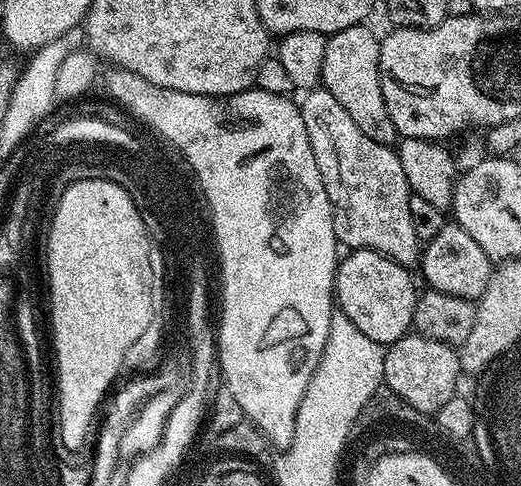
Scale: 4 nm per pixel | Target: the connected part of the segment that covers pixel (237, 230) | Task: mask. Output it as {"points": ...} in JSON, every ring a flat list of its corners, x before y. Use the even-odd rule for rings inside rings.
{"points":[[109,69,105,75,105,87,109,90,109,95,114,99,116,106,120,107,133,107,133,112,136,114,143,114,150,117,151,121,154,122,157,128,161,131,165,131,166,137,169,139,177,139,181,143,182,147,187,148,187,153,189,154,189,160,197,166,199,170,200,179,205,179,205,188,207,193,210,194,211,198,214,199,214,210,215,210,215,227,216,233,221,235,223,245,221,247,221,252,225,255,225,269,223,275,223,289,221,294,223,295,223,330,221,330,221,356,223,356,223,367,227,369,227,374,229,375,229,384,231,384,231,391,237,393,241,400,243,401,243,406,251,411,253,414,253,419,261,419,261,427,267,428,271,433,275,433,280,439,287,437,285,432,286,425,289,424,290,417,293,416,293,407,297,406,299,402,303,401,305,396,305,390,307,385,311,381,313,376,313,371,317,367,317,363,321,360,321,354,325,348,325,342,329,336,329,330,331,329,331,321,333,320,335,314,335,292,333,290,333,282,337,280,337,265,339,262,339,244,337,238,335,237,335,225,333,224,333,206,331,201,327,197,327,189,323,185,323,177,319,173,319,165,315,165,315,153,311,153,311,141,307,137,307,125,303,125,303,117,301,116,301,108,296,102,292,103,292,98,286,97,284,95,276,95,275,93,267,93,260,89,250,89,247,91,240,91,234,95,222,95,220,97,216,95,196,95,195,93,183,93,182,91,176,91,175,89,163,89,159,85,151,85,151,81,147,81,147,77,139,77,139,73,134,71,123,71,120,69]]}

